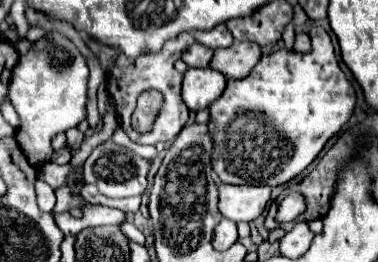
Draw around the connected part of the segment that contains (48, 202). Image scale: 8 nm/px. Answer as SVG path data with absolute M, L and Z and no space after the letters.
M36 179L36 195L38 195L38 205L42 211L52 211L56 205L56 197L54 197L54 189L44 183L42 179Z

